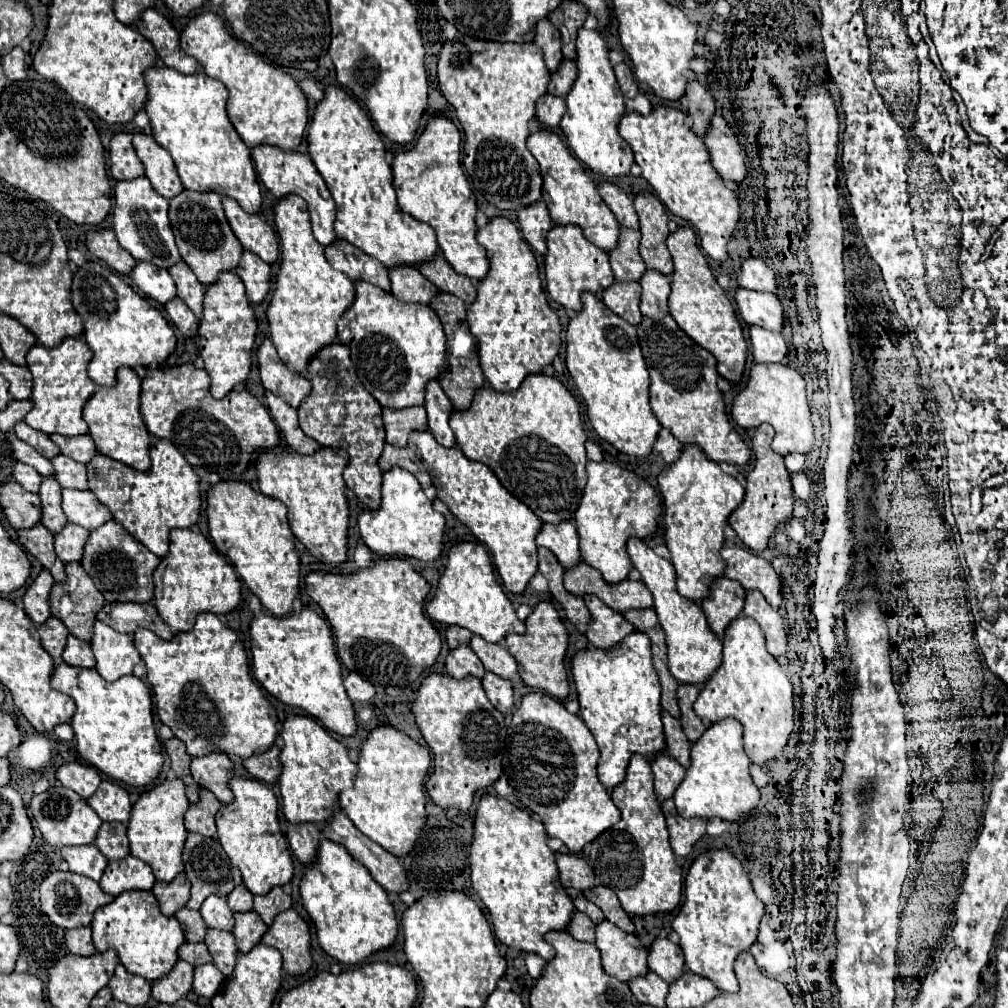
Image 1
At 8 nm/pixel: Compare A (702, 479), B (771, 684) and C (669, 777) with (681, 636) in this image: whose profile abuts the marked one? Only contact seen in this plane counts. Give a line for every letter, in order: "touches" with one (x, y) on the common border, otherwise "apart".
A: touches (676, 585)
B: touches (719, 665)
C: apart

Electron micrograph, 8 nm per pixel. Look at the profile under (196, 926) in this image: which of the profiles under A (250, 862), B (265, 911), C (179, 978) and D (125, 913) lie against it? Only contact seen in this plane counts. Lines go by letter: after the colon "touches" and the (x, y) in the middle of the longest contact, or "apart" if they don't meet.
A: apart
B: apart
C: apart
D: touches (182, 927)

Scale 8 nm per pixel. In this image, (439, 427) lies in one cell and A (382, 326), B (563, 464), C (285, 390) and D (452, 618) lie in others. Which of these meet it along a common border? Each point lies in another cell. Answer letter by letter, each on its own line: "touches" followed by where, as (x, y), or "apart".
A: touches (425, 389)
B: touches (452, 430)
C: apart
D: apart

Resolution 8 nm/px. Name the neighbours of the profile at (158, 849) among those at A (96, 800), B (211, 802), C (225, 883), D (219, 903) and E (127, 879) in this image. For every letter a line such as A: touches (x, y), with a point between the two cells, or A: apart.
A: touches (130, 814)
B: touches (184, 819)
C: touches (183, 851)
D: apart
E: touches (147, 864)

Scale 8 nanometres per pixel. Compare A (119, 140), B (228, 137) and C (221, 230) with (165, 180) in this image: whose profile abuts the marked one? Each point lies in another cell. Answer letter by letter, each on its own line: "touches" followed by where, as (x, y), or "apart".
A: touches (137, 155)
B: touches (171, 158)
C: touches (177, 194)

